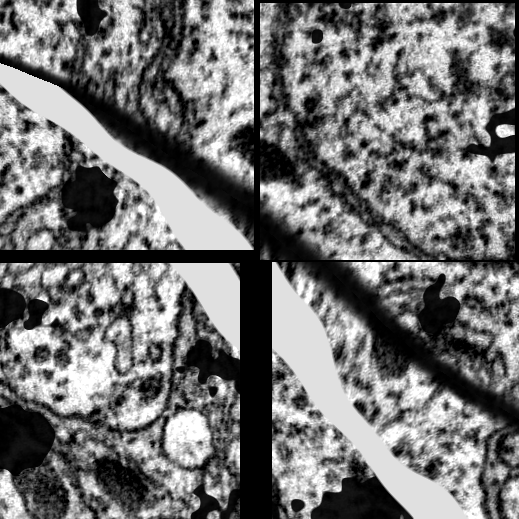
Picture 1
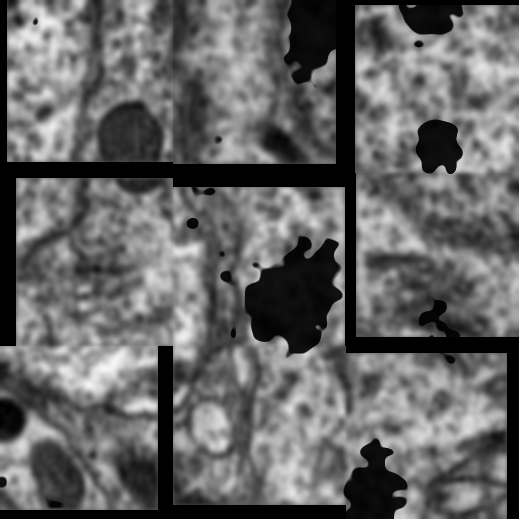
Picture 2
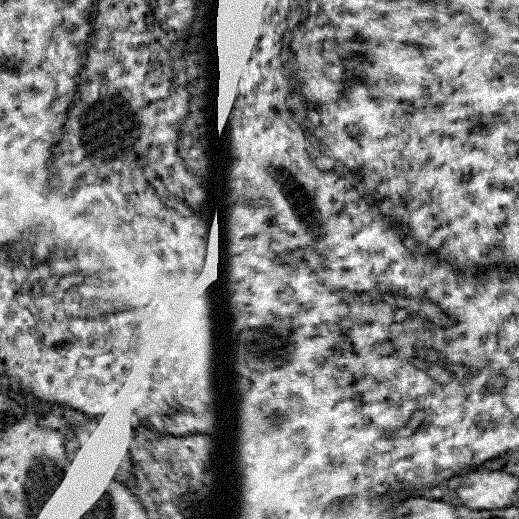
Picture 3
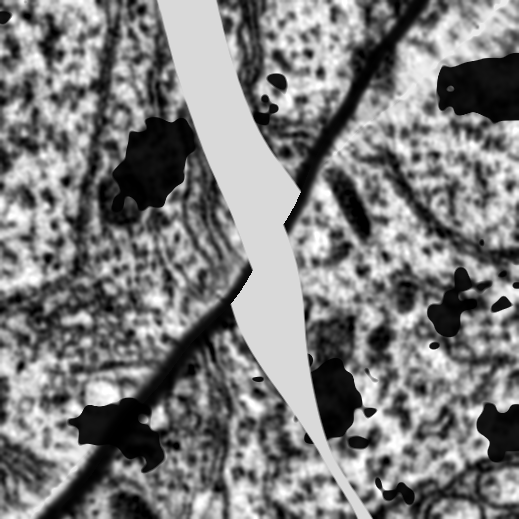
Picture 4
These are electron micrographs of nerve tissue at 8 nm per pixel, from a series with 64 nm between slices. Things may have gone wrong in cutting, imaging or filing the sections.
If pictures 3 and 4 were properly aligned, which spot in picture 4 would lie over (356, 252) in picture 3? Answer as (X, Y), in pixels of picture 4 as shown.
(388, 238)

